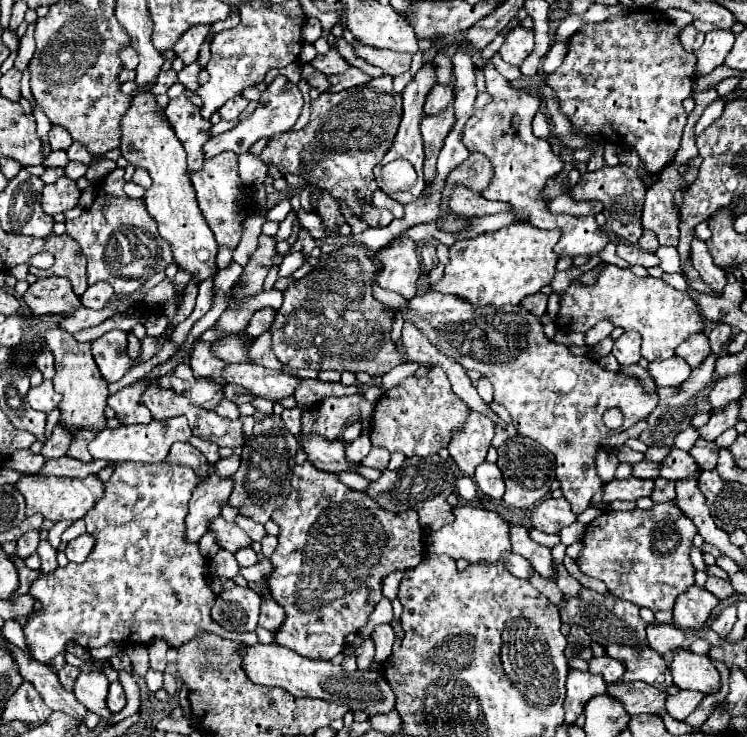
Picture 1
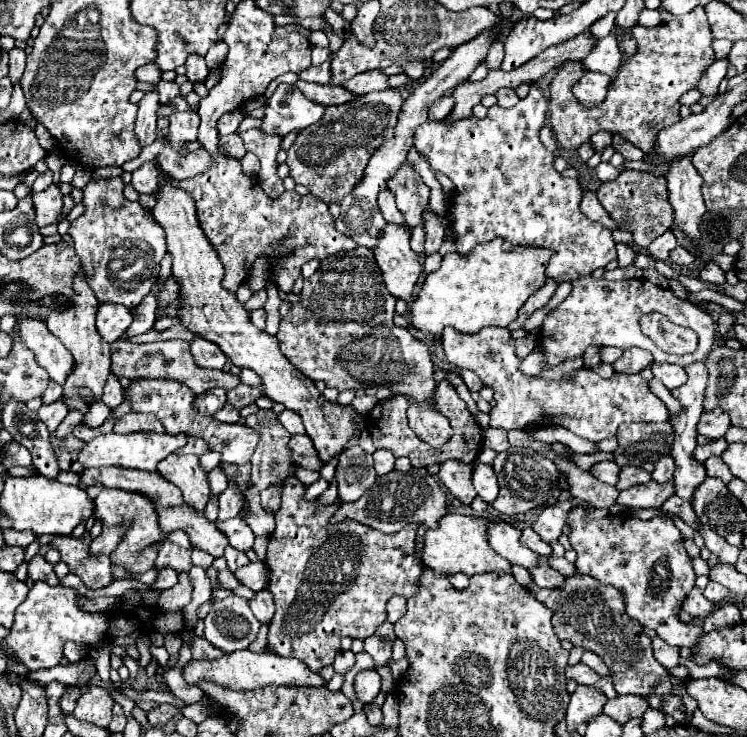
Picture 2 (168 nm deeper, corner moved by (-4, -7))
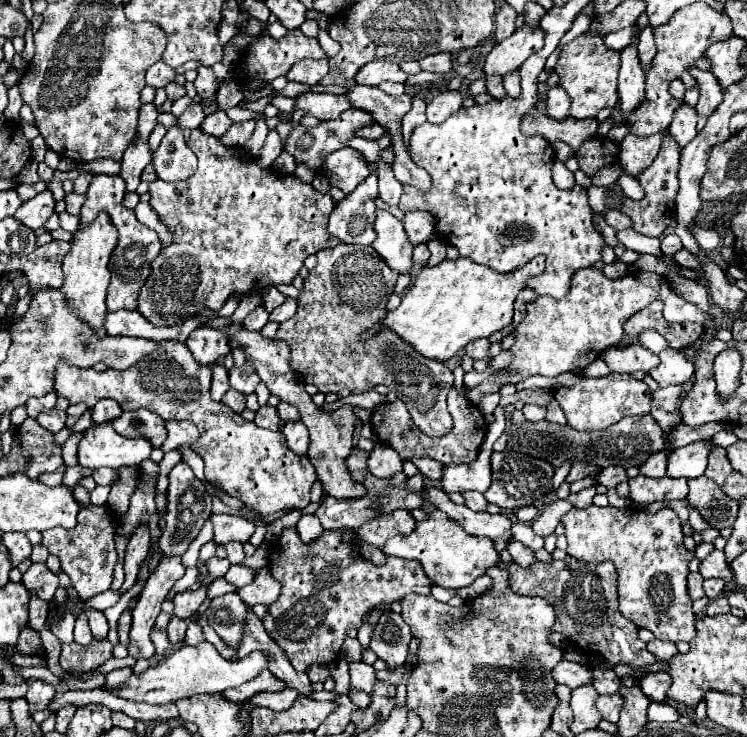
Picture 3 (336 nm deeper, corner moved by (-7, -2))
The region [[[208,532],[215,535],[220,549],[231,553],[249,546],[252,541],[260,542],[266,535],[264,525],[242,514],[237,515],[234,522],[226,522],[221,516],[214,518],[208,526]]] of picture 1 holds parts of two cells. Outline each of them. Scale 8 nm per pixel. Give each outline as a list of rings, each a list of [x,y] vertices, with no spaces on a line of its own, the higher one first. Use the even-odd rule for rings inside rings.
[[[242,514],[235,517],[234,523],[247,534],[248,538],[251,538],[251,541],[260,542],[266,535],[264,525],[258,524],[258,522],[254,522],[250,518],[243,517]]]
[[[221,516],[214,518],[214,521],[208,526],[208,532],[215,535],[220,549],[228,550],[231,553],[235,553],[235,551],[252,543],[251,538],[248,538],[237,524],[226,522]]]

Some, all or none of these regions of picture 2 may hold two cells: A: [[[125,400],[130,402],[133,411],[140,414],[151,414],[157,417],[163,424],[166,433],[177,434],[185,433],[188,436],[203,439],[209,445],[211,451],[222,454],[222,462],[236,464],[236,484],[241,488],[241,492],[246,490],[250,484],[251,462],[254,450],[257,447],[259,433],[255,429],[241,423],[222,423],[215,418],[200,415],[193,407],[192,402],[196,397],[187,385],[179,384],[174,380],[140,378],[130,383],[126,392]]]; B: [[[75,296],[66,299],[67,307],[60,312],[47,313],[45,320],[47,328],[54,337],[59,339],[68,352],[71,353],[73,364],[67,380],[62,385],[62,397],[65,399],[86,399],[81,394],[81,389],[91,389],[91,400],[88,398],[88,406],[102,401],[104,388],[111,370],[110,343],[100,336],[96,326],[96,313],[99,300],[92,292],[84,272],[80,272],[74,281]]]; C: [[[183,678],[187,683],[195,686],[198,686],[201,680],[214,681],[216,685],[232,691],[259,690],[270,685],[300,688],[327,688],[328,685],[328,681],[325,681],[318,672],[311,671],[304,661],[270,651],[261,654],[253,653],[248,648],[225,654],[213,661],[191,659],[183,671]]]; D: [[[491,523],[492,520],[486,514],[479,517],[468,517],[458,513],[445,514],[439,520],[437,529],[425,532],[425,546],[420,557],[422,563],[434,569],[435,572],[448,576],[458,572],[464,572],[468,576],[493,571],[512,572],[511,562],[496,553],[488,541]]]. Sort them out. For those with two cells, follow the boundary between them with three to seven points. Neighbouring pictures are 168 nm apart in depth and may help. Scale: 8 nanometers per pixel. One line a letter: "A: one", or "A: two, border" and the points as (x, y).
A: one
B: one
C: one
D: one

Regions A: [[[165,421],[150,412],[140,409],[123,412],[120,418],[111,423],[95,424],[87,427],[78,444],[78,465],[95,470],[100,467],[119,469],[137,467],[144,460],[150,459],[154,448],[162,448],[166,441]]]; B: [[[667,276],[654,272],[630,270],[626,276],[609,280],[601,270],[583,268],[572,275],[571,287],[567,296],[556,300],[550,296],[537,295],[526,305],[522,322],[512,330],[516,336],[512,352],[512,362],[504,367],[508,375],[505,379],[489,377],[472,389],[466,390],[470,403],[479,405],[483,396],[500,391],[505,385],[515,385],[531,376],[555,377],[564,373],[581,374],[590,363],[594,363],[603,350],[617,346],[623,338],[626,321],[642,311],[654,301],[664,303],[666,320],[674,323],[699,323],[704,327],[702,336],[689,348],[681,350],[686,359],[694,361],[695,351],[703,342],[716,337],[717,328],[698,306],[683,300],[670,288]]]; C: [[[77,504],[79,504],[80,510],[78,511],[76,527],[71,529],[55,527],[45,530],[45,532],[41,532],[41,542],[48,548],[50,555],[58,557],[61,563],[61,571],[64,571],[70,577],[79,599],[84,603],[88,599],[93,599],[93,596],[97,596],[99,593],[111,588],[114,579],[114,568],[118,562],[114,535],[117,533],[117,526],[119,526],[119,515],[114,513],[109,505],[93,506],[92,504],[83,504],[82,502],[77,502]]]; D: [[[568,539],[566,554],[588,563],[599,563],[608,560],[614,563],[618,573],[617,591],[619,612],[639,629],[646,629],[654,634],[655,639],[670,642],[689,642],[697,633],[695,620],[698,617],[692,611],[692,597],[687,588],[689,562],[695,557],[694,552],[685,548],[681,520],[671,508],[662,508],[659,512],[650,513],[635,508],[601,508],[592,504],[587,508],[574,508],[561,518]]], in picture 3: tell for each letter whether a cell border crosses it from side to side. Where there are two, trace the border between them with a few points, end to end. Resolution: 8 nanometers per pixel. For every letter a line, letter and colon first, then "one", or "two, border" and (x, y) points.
A: two, border (111, 422), (113, 429), (120, 435), (128, 438), (144, 438), (149, 442), (152, 449)
B: one
C: one
D: one

